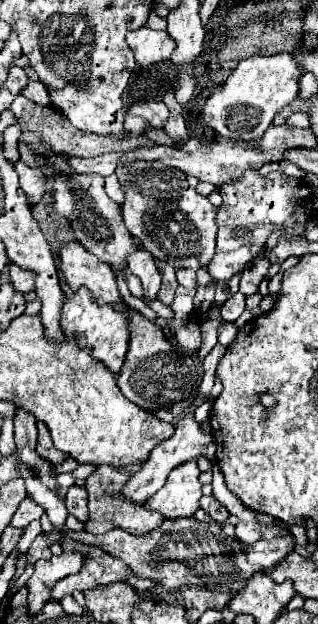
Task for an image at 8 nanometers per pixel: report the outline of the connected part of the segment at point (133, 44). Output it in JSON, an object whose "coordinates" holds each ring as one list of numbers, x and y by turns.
{"coordinates":[[150,27,128,31,126,43,134,51,140,65,152,65,170,59,174,51,174,39,166,31,154,31]]}

